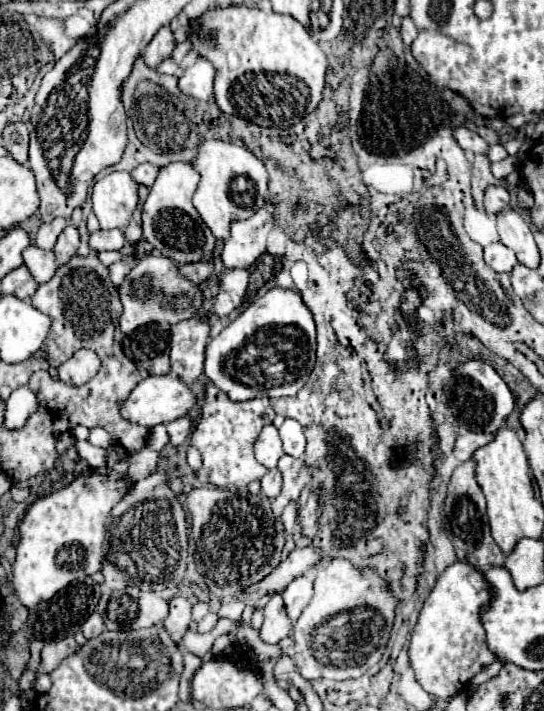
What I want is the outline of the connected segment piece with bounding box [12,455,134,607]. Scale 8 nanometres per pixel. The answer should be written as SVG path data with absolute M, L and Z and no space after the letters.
M122 455L118 461L110 459L106 461L108 473L100 473L98 469L84 471L68 487L62 487L28 507L18 525L20 541L16 545L16 563L12 567L12 585L22 605L36 607L72 581L82 581L96 571L102 571L106 517L134 487L134 481L128 475L128 465L128 455Z

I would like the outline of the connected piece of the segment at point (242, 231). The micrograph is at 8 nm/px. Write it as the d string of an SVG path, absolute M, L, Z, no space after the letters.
M262 207L254 217L234 221L232 235L224 241L222 263L226 269L248 269L264 251L268 233L274 227L272 215Z

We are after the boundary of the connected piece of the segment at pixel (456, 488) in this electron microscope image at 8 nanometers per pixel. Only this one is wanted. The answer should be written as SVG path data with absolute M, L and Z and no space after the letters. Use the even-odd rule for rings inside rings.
M466 461L460 465L448 485L448 497L446 497L446 533L456 549L458 559L470 561L474 567L484 569L486 565L502 565L504 553L498 549L496 541L490 535L490 525L486 517L486 499L482 493L482 487L476 481L476 463ZM472 513L472 517L470 517Z

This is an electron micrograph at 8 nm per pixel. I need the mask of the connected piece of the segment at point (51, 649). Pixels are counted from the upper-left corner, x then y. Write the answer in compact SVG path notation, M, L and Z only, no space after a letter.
M66 637L62 641L54 641L42 649L42 663L38 667L38 673L52 673L66 657L74 655L78 651L78 643L74 637Z

